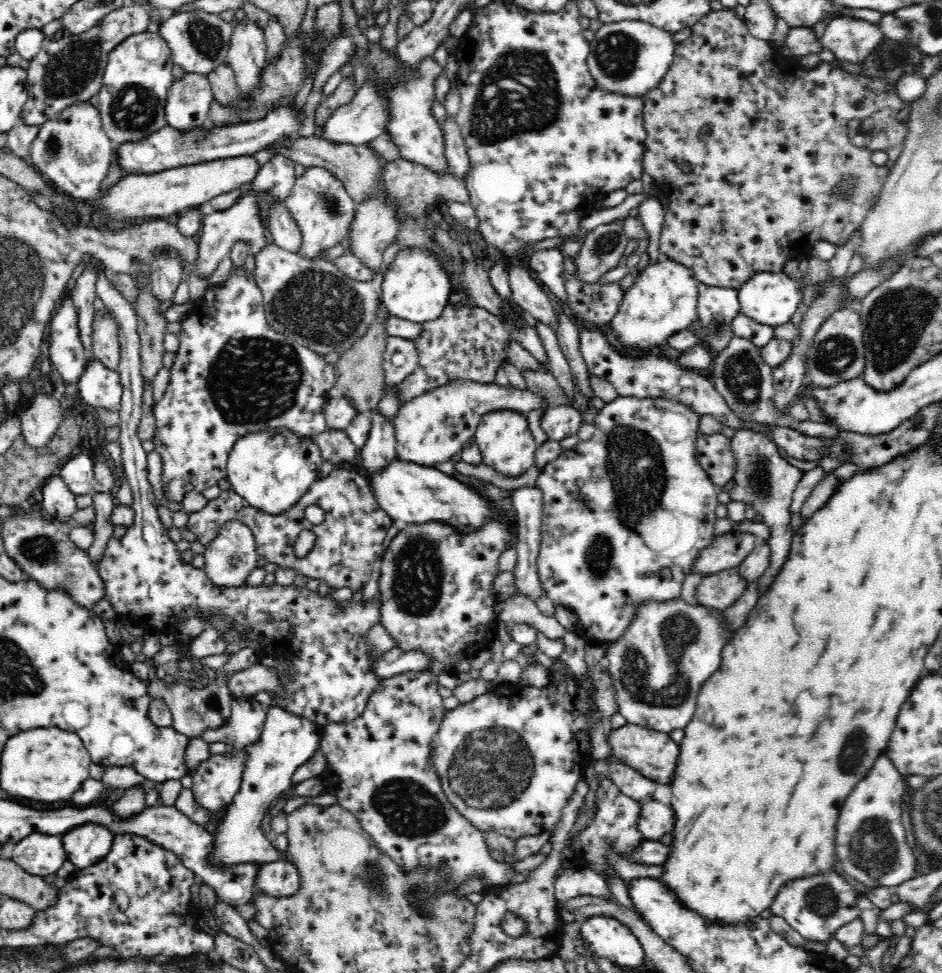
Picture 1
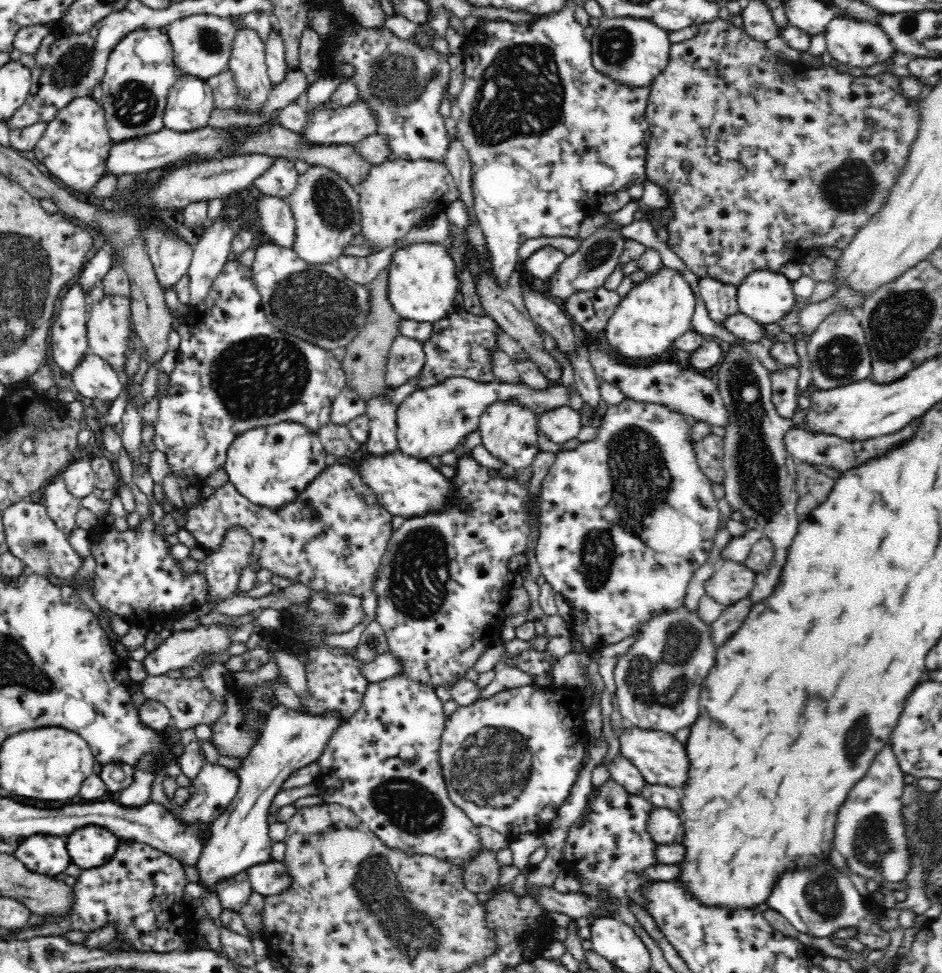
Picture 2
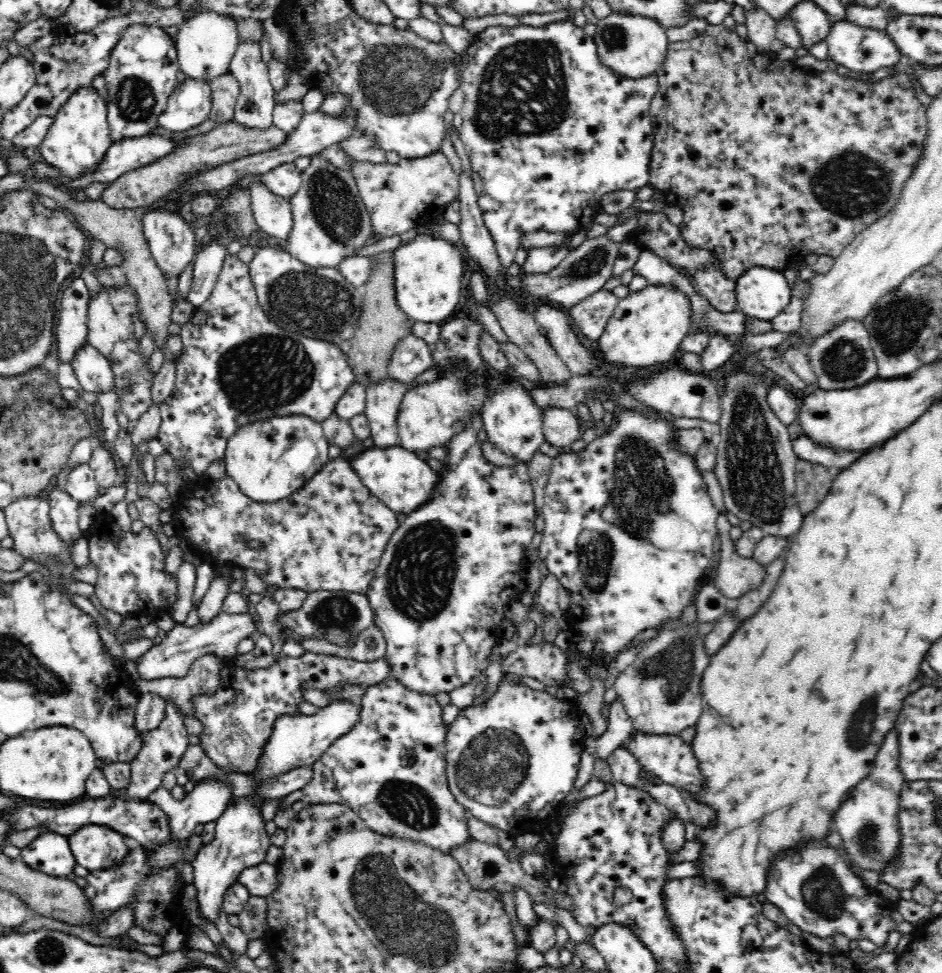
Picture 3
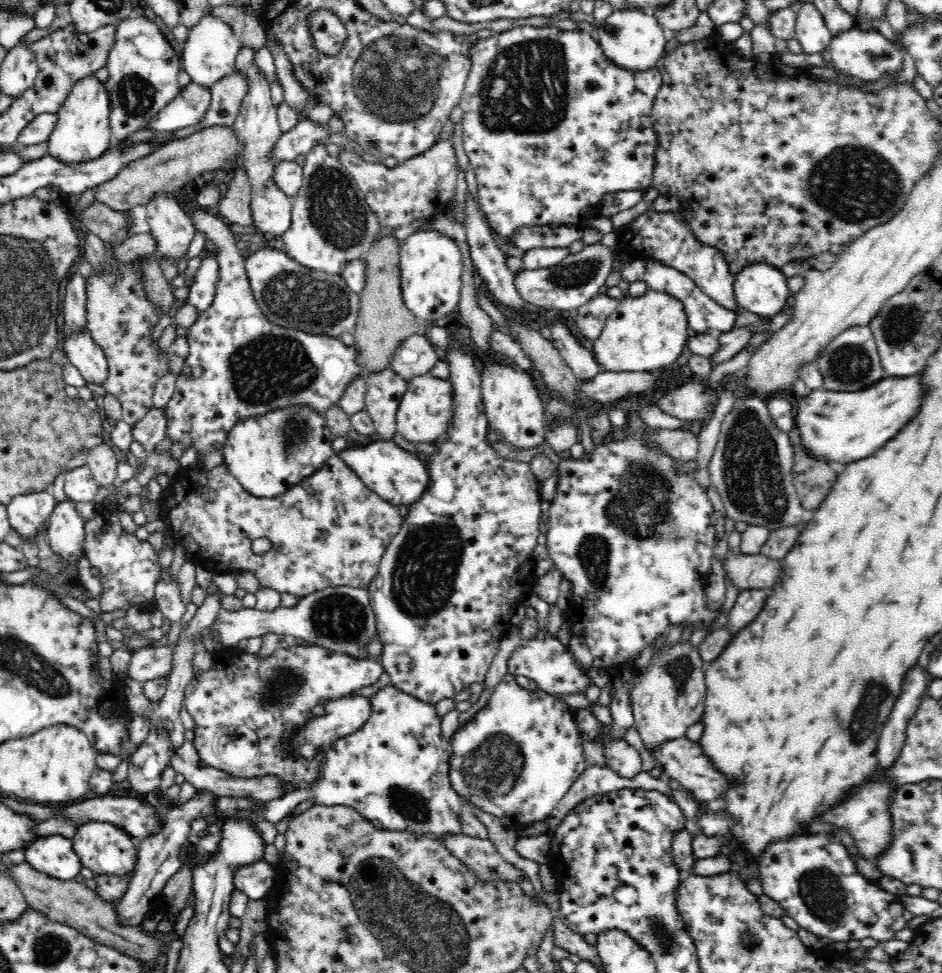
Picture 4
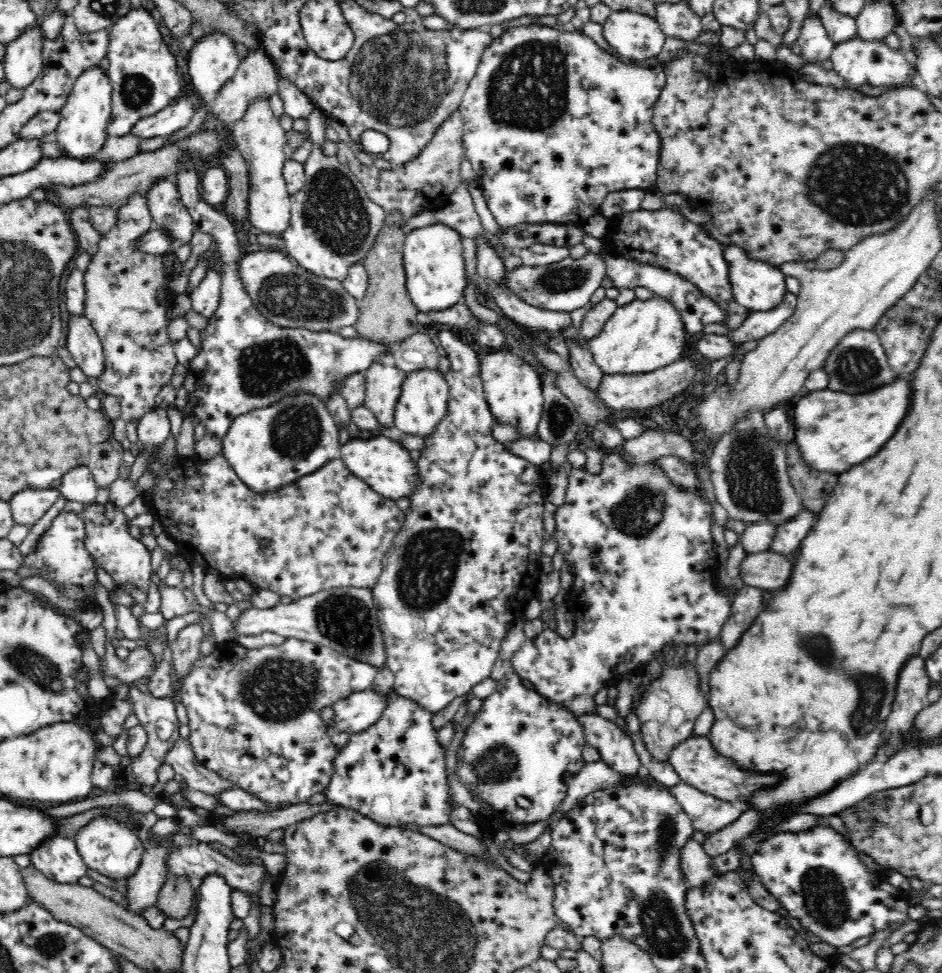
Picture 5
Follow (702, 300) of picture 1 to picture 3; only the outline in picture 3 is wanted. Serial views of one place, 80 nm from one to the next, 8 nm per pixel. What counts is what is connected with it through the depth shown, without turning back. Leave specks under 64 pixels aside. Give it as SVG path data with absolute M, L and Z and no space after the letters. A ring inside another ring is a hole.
M642 211L638 216L638 224L633 231L625 236L626 242L636 242L638 246L645 251L651 252L663 258L668 264L678 266L678 268L686 268L692 276L692 280L696 282L696 286L700 288L701 293L710 300L710 303L716 309L722 312L732 312L736 310L737 298L735 297L735 280L730 279L726 272L722 271L722 263L716 257L716 253L712 249L696 247L690 245L684 235L680 233L680 225L672 224L668 220L666 214L658 211Z

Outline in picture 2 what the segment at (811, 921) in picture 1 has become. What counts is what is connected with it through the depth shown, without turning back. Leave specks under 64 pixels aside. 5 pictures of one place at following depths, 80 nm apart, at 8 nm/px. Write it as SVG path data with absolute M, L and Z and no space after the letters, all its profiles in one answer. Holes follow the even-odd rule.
M829 856L811 865L785 869L777 877L776 884L766 903L780 912L800 933L816 938L833 938L839 930L854 930L856 939L871 950L884 949L890 944L890 934L884 930L880 918L887 910L882 904L866 899L854 886L848 872L832 864Z

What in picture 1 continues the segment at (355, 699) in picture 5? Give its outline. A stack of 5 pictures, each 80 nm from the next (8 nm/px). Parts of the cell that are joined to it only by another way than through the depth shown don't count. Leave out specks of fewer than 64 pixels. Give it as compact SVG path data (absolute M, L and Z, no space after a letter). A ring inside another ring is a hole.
M278 705L267 710L265 725L260 738L244 748L245 759L241 784L233 801L216 819L218 826L213 834L213 845L208 854L208 865L218 869L232 869L244 864L286 861L286 851L278 852L264 834L264 816L283 790L291 785L291 776L306 764L316 750L321 748L325 726L296 715Z

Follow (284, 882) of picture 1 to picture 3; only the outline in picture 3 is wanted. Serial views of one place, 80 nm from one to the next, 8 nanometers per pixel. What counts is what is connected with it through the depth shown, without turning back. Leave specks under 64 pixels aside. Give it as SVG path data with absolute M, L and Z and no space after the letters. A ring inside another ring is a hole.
M266 861L257 866L246 868L238 875L238 885L246 888L250 897L266 898L278 888L277 870L278 866L268 864Z

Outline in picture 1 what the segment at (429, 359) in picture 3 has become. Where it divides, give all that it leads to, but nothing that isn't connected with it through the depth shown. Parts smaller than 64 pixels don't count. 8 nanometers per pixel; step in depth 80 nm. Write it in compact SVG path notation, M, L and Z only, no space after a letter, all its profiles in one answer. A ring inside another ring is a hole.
M390 336L384 352L385 384L398 387L420 364L416 343L402 337Z

